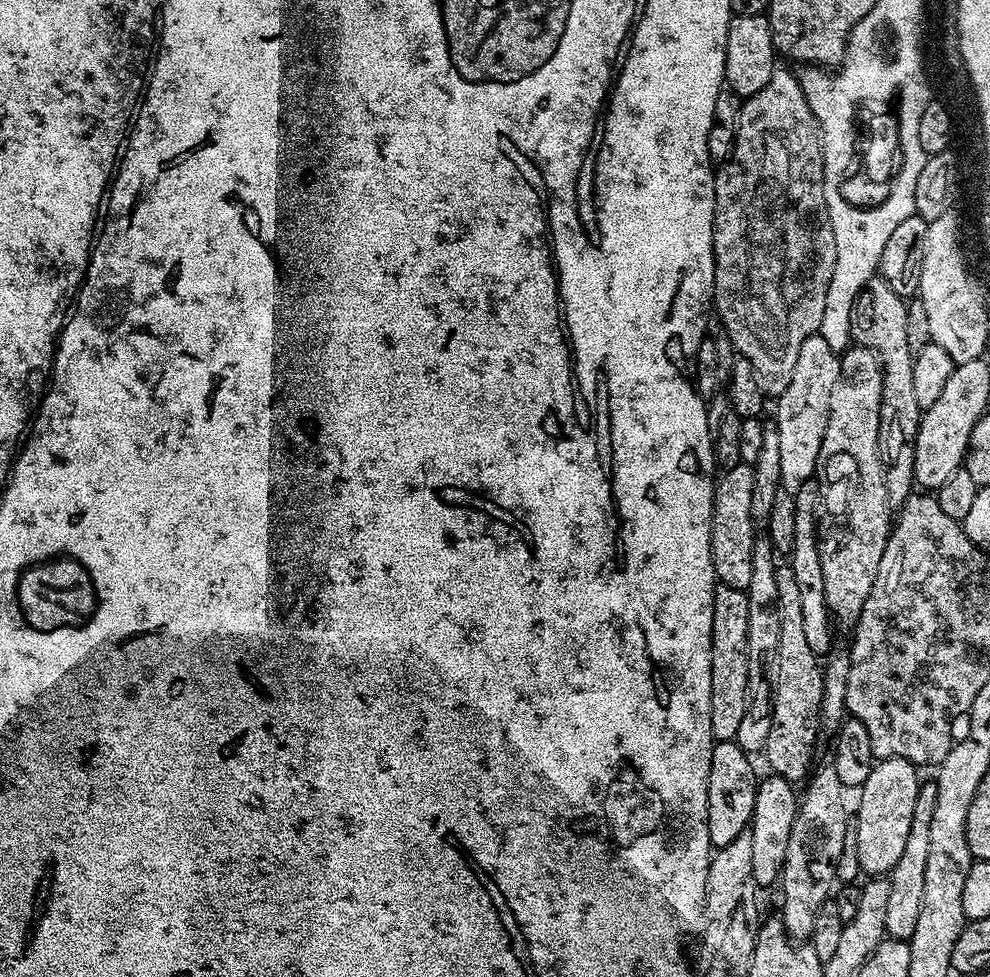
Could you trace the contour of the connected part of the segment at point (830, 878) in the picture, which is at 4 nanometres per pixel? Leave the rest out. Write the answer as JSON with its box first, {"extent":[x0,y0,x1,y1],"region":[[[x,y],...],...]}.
{"extent":[778,758,850,942],"region":[[[824,758],[821,764],[819,761],[815,765],[803,788],[796,806],[794,826],[790,826],[786,862],[778,881],[778,919],[784,923],[785,930],[796,942],[811,941],[814,918],[818,918],[818,910],[822,910],[822,906],[833,895],[834,885],[837,883],[835,870],[838,867],[838,858],[842,855],[846,822],[850,815],[850,808],[844,805],[846,789],[842,782],[838,782],[838,774],[831,759]]]}

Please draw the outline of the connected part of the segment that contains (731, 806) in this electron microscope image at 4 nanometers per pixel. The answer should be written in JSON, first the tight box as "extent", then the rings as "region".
{"extent":[708,740,758,849],"region":[[[735,740],[713,743],[708,779],[708,833],[713,849],[729,846],[740,834],[749,831],[758,783],[752,760],[753,757],[743,752]]]}

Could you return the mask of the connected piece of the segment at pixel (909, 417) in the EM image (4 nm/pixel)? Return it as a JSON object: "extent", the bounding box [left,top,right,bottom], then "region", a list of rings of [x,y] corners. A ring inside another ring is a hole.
{"extent":[850,275,922,506],"region":[[[877,275],[866,282],[866,286],[858,294],[854,302],[854,310],[850,310],[850,330],[852,339],[861,348],[868,348],[875,352],[880,360],[880,371],[884,373],[884,381],[881,390],[881,424],[879,450],[880,459],[883,463],[884,478],[886,484],[886,494],[892,506],[899,506],[904,503],[904,499],[914,491],[914,450],[916,449],[916,435],[920,425],[922,409],[918,406],[918,401],[914,395],[914,366],[912,357],[914,353],[910,350],[910,342],[906,342],[906,314],[908,304],[905,297],[894,294],[886,281]]]}

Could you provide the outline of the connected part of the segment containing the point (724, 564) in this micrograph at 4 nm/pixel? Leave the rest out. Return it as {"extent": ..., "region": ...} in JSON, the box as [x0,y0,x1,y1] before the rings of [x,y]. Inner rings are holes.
{"extent":[710,464,758,589],"region":[[[739,464],[723,469],[714,484],[712,494],[712,533],[710,534],[710,554],[714,574],[719,583],[731,588],[747,589],[754,571],[754,542],[758,535],[757,521],[750,514],[754,494],[754,470],[750,464]]]}

